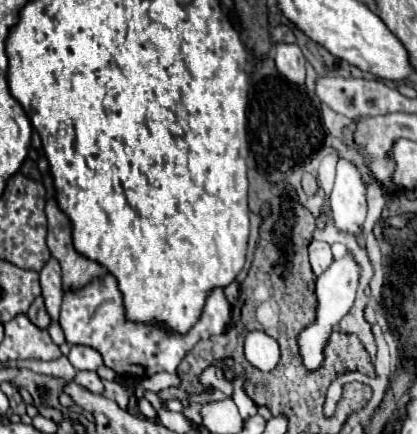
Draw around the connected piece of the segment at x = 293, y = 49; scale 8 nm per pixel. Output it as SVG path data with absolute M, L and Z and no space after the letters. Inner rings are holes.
M275 43L275 65L293 83L305 81L305 57L297 43Z

